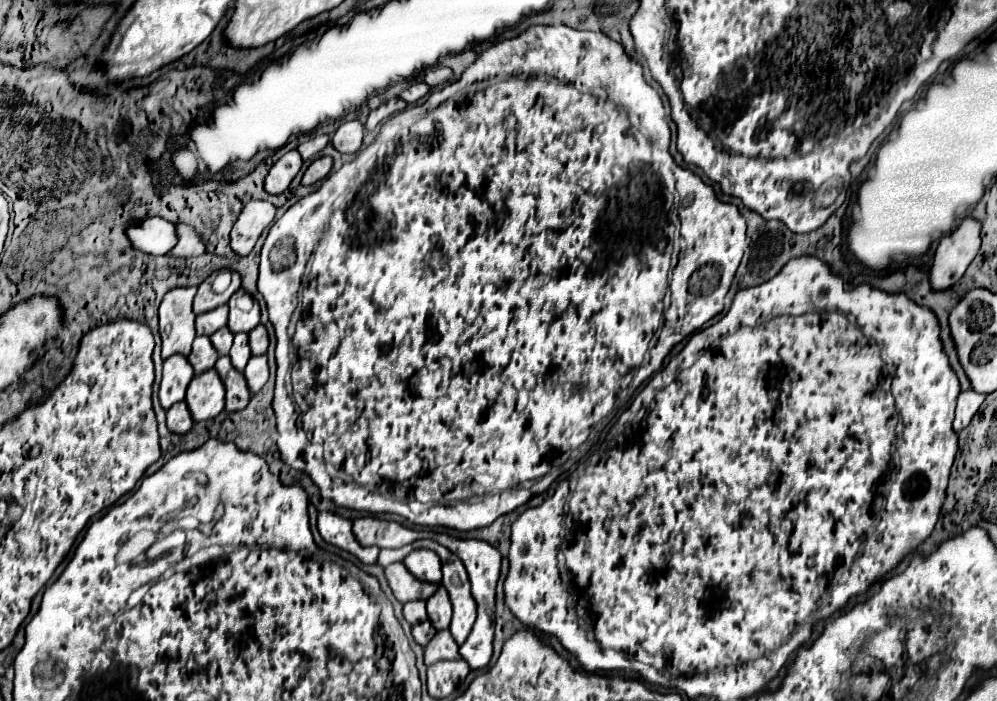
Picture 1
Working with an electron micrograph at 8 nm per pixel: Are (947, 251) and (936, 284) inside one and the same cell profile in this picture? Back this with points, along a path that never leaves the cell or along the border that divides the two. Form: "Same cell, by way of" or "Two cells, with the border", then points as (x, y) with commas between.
Same cell, by way of (943, 268)

